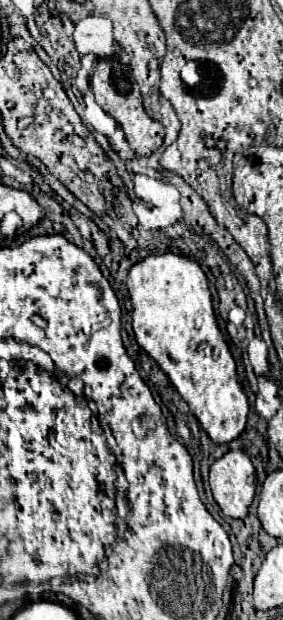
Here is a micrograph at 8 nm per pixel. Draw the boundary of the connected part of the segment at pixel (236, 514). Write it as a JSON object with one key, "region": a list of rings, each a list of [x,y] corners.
{"region":[[[231,450],[211,464],[209,486],[215,502],[229,518],[245,518],[255,496],[255,484],[247,482],[255,474],[243,450]]]}

